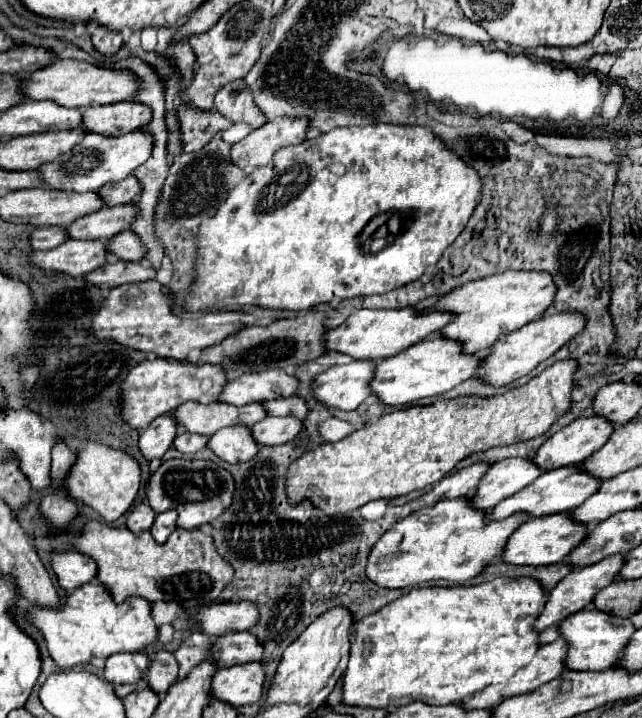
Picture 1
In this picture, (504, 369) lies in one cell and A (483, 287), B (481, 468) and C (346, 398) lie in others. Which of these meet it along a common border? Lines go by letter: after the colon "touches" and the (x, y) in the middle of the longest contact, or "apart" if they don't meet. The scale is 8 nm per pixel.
A: touches (516, 331)
B: apart
C: apart

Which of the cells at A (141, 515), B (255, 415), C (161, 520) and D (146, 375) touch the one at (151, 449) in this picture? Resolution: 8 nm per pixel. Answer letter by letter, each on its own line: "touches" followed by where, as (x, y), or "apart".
A: apart
B: touches (175, 419)
C: apart
D: touches (154, 419)

